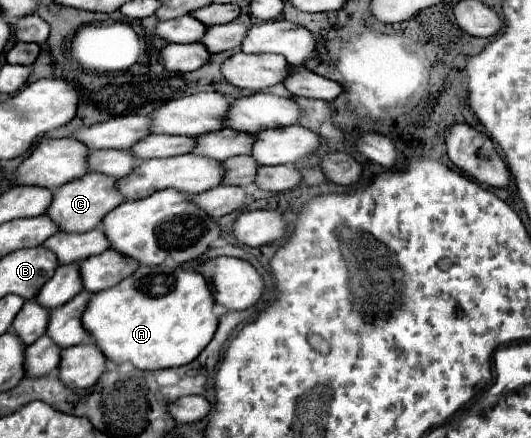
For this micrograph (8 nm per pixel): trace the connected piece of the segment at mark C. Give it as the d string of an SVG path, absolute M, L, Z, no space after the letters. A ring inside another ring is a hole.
M90 171L84 177L70 181L66 185L62 185L60 189L56 189L52 205L46 213L52 217L52 221L56 225L60 225L62 231L68 231L68 233L92 231L92 229L100 227L106 213L110 213L114 207L118 207L126 201L126 199L122 199L122 195L118 195L116 183L118 183L118 179L110 179L108 175L98 175L96 171Z

